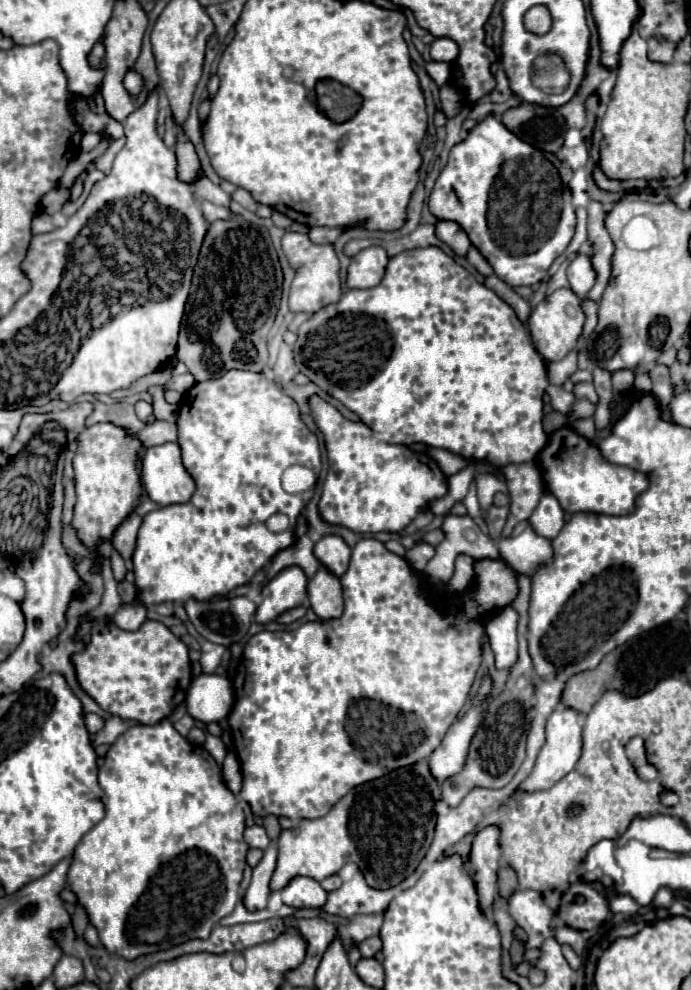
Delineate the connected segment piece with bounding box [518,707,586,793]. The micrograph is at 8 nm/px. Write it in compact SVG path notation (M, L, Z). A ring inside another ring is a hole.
M556 709L548 723L546 723L546 743L538 753L536 765L532 769L532 773L522 781L522 785L518 787L518 791L526 791L526 793L534 793L534 791L544 791L550 789L556 781L560 781L566 773L572 771L572 767L576 765L578 757L580 757L580 747L582 747L582 725L584 725L584 715L576 713L574 709Z

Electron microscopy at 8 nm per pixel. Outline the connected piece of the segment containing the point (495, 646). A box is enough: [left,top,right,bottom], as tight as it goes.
[486,607,518,669]

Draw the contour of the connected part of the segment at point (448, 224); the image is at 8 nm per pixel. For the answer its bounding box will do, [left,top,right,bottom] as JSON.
[435,221,470,257]

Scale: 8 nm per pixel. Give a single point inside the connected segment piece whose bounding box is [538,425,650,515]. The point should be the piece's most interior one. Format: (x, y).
(573, 470)

